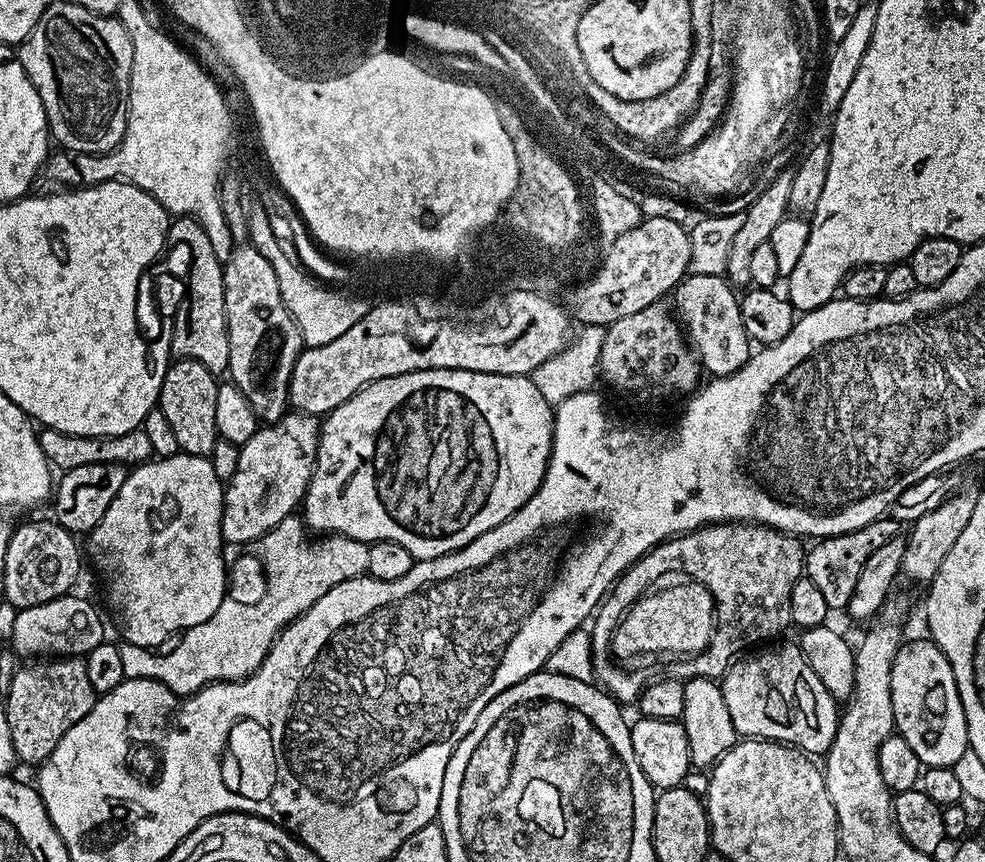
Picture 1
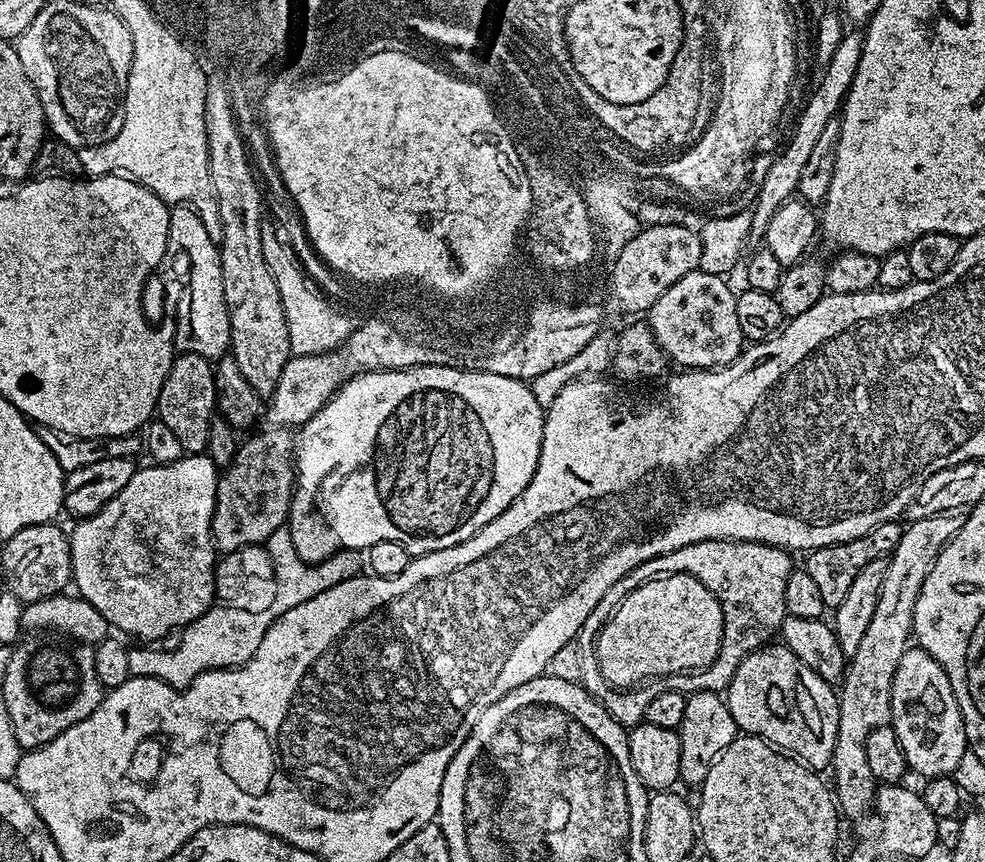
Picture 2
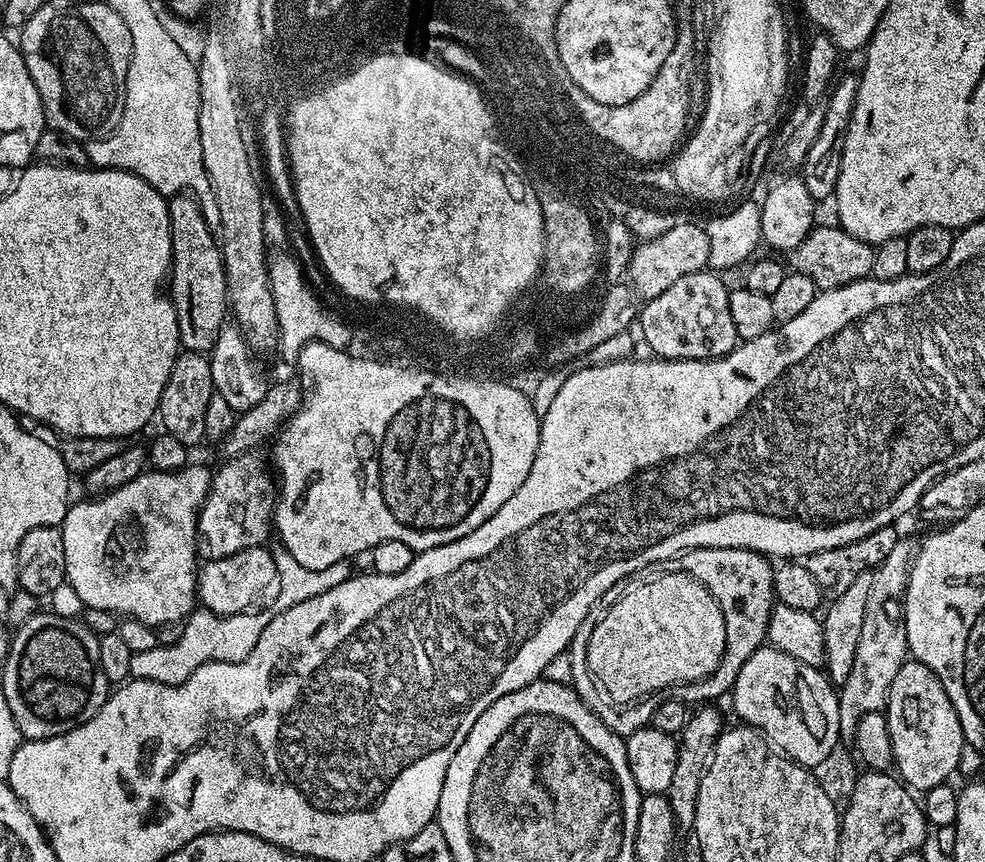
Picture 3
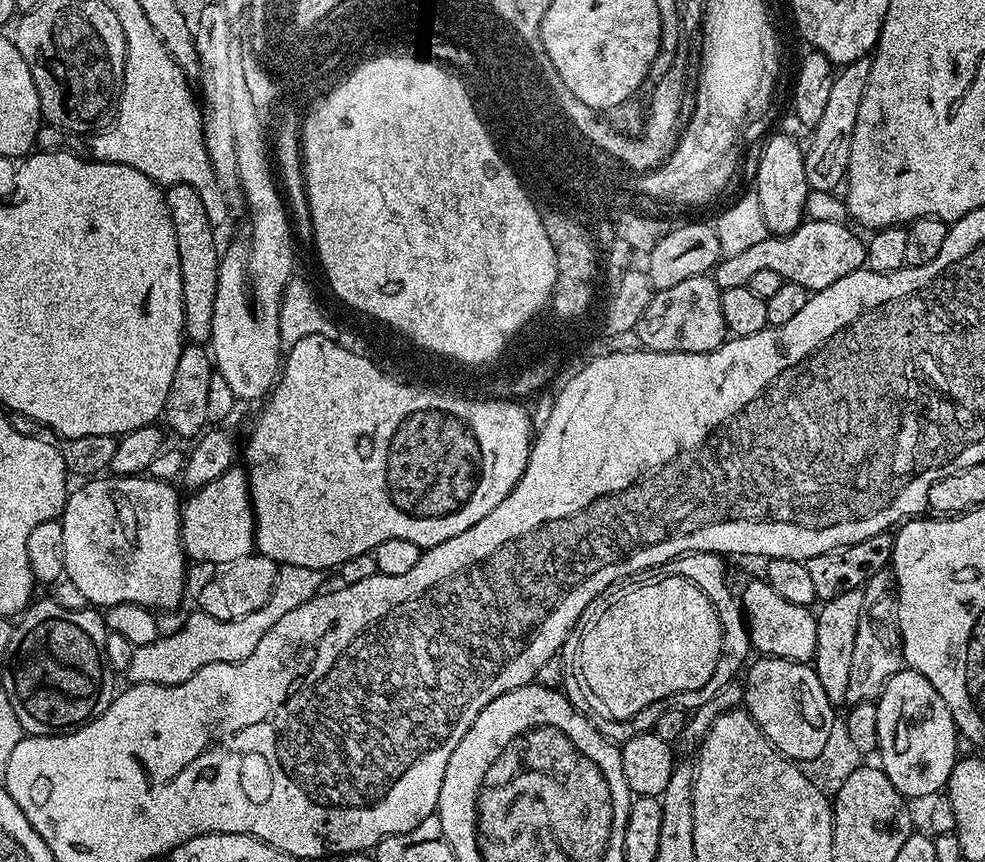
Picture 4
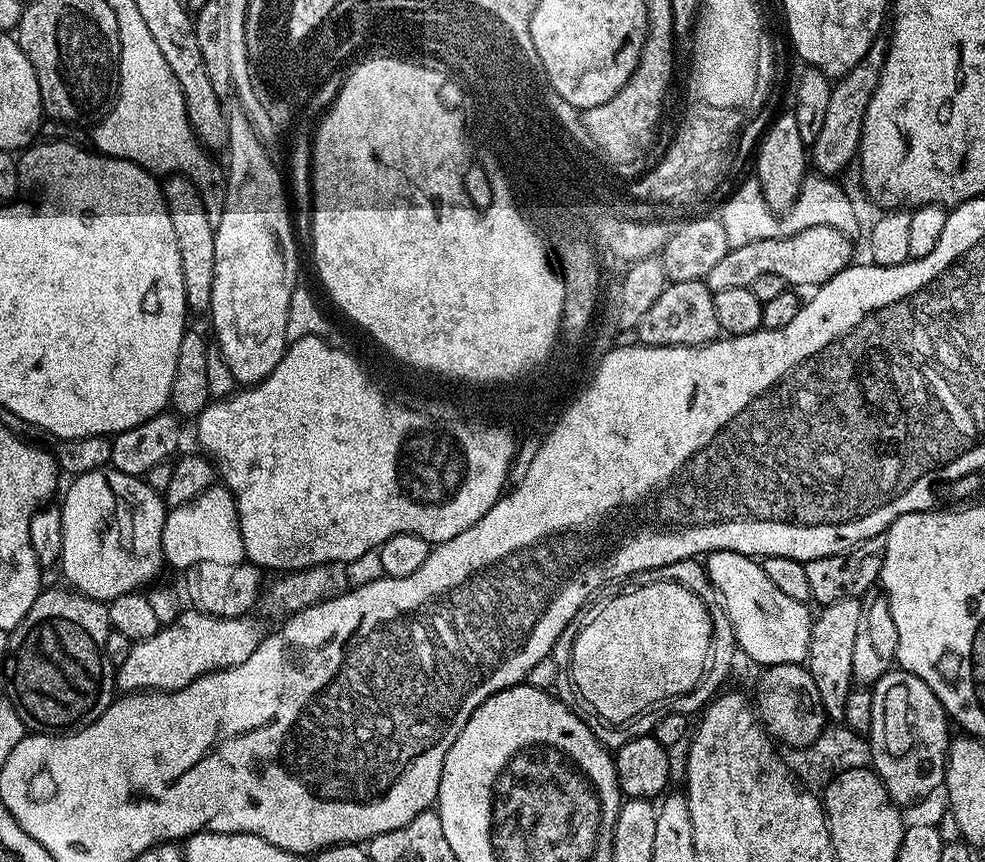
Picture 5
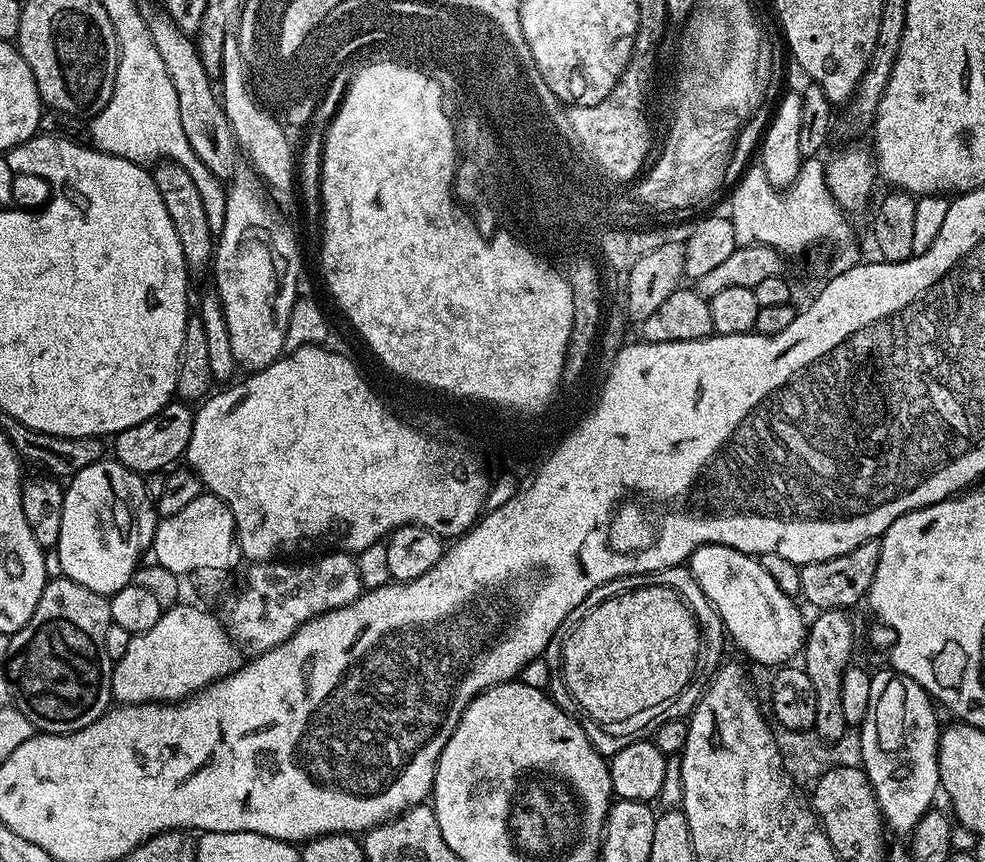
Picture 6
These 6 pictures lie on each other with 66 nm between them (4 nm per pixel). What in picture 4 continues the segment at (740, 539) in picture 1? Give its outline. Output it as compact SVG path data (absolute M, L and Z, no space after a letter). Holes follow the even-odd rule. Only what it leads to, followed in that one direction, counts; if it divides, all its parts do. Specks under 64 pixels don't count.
M690 552L686 556L675 556L674 559L660 564L654 570L657 577L681 576L698 585L716 607L718 618L721 620L721 630L724 635L723 652L717 660L717 666L714 667L713 676L704 686L700 689L679 693L679 707L685 710L706 706L706 702L710 702L710 698L721 695L725 691L723 688L736 675L741 675L746 664L744 659L747 658L748 652L753 651L752 640L748 636L748 621L737 593L735 596L731 586L728 585L728 568L724 563L726 563L725 557L719 552ZM740 667L742 667L741 670Z

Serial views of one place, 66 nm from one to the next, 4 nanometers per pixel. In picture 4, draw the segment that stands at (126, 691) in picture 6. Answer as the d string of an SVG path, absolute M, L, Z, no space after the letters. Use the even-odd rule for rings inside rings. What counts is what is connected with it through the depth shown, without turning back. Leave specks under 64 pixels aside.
M286 564L279 569L268 603L253 613L237 620L219 621L210 614L193 611L178 634L169 637L158 636L149 645L134 647L134 658L130 658L127 679L130 678L132 684L181 684L186 682L186 678L202 670L202 666L237 664L254 654L254 646L262 642L262 634L266 634L266 630L270 630L270 626L274 626L274 622L278 622L282 614L294 610L294 606L302 606L302 602L317 595L325 587L324 576L325 573L318 568Z

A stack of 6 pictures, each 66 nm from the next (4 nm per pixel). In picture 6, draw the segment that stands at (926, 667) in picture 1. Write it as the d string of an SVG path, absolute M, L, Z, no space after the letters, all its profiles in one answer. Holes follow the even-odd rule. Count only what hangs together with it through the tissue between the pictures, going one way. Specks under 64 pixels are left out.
M885 666L881 672L872 672L870 682L870 706L866 710L866 718L858 725L861 742L861 765L868 775L870 786L878 798L880 812L889 833L907 837L914 826L933 807L932 799L941 791L940 771L938 770L938 754L936 745L940 743L942 724L936 721L937 709L928 692L914 678L906 678L906 674Z

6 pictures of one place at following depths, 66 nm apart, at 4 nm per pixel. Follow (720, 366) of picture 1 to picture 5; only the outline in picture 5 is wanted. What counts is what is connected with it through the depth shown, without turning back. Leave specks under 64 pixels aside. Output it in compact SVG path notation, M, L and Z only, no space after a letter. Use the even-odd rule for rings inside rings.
M704 280L665 284L662 294L658 294L658 302L642 314L638 331L640 343L659 348L663 344L696 348L699 344L712 344L722 336L718 313L714 310L714 298Z

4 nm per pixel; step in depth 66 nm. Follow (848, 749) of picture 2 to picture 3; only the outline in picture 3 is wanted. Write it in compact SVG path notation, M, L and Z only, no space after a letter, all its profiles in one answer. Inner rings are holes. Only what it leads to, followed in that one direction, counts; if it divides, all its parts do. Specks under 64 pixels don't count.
M902 538L894 546L894 550L890 550L890 554L886 554L884 561L872 572L870 598L866 598L866 618L862 622L862 635L858 642L858 651L854 653L854 667L850 669L850 678L846 678L846 682L839 685L838 688L841 737L850 738L854 734L858 722L862 722L862 718L866 718L866 714L884 712L887 709L890 686L894 682L898 670L902 670L902 666L907 664L910 659L906 626L904 625L904 591L908 585L913 555L914 544L911 544L908 538Z

